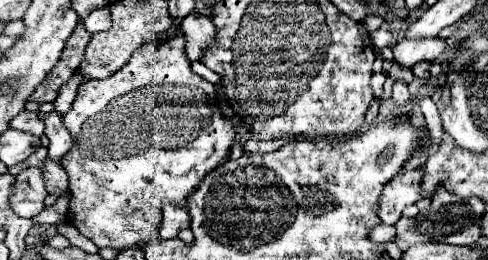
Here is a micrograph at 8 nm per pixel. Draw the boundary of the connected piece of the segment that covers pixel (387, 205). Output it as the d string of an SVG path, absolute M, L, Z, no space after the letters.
M415 168L411 172L399 174L385 186L379 210L379 218L383 220L383 224L395 224L401 218L403 208L423 198L421 182L423 182L423 170Z

